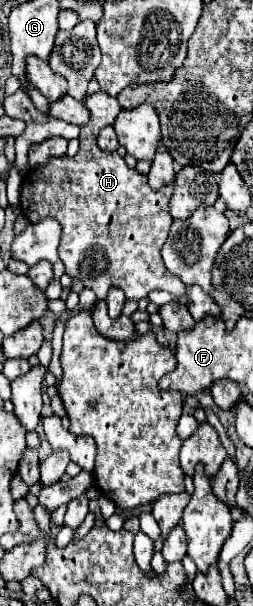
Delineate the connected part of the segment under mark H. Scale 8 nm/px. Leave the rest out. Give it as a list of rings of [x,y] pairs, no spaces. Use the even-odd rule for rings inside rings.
[[[97,91],[85,97],[85,105],[89,109],[89,121],[81,125],[79,135],[79,151],[75,157],[51,157],[45,165],[29,171],[27,181],[21,189],[21,209],[25,217],[35,223],[41,217],[55,217],[61,223],[63,235],[59,245],[59,257],[65,263],[65,271],[73,279],[81,279],[85,287],[93,289],[97,299],[105,299],[109,287],[121,287],[127,299],[143,299],[153,289],[169,291],[177,297],[185,295],[185,285],[179,277],[171,275],[161,261],[161,245],[167,239],[171,227],[169,215],[169,197],[173,193],[173,185],[165,185],[153,191],[147,183],[147,175],[141,175],[137,169],[125,165],[123,157],[117,153],[109,153],[99,149],[97,135],[105,125],[111,125],[121,111],[121,105],[115,97]]]

